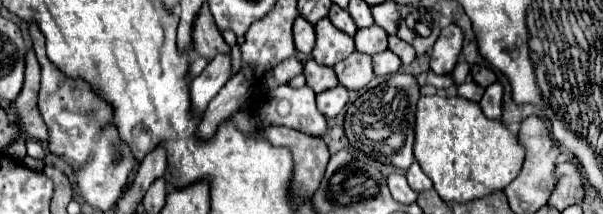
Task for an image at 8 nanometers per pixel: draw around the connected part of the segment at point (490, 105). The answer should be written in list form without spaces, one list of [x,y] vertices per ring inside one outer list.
[[[495,82],[493,86],[489,86],[481,98],[481,110],[487,118],[499,120],[501,118],[501,96],[503,96],[503,88],[499,82]]]

